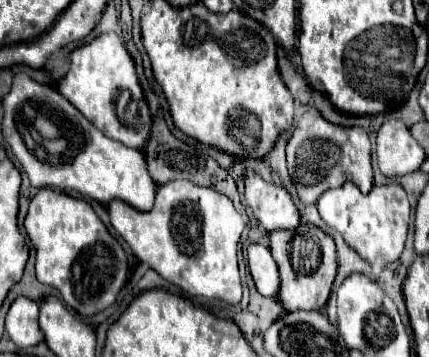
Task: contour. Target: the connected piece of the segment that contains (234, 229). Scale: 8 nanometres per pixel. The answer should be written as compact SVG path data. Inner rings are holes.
M169 181L167 185L159 187L155 197L155 207L149 213L139 213L123 201L111 201L109 215L113 229L129 243L137 259L147 263L163 279L177 285L181 291L189 295L201 295L207 299L219 299L229 305L237 305L241 301L237 243L245 229L245 219L225 195L207 187L195 187L189 181Z

